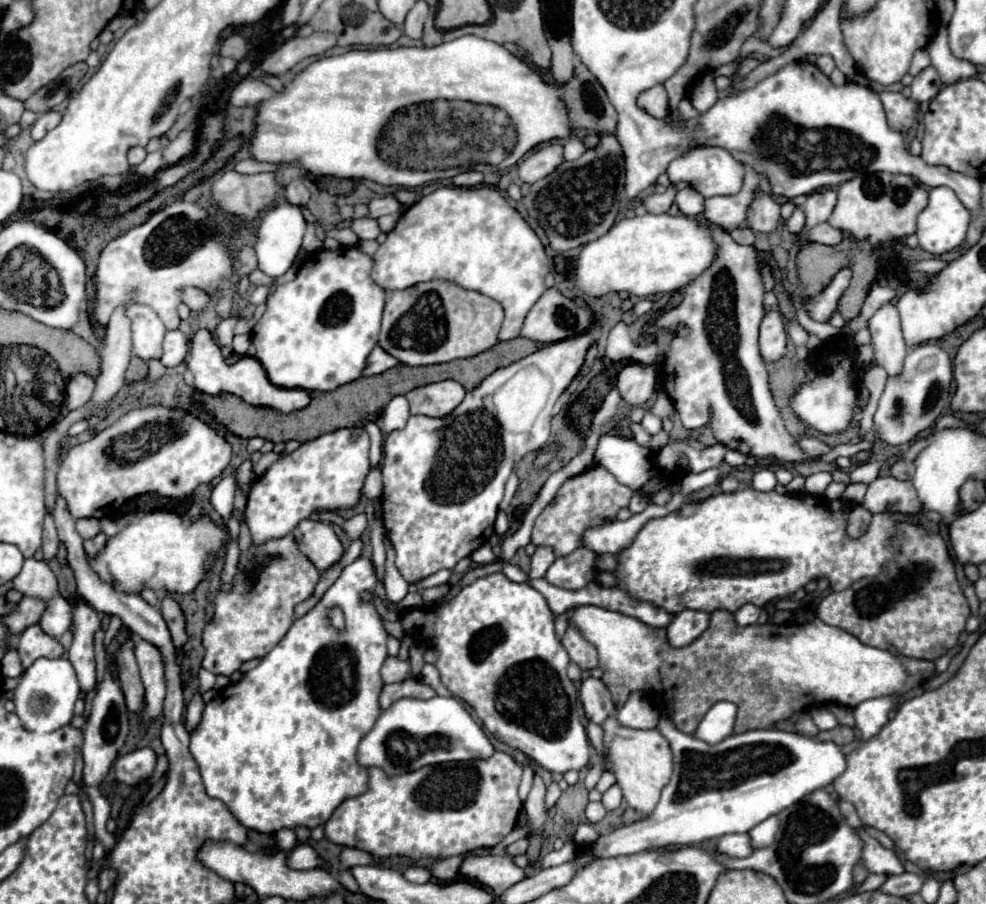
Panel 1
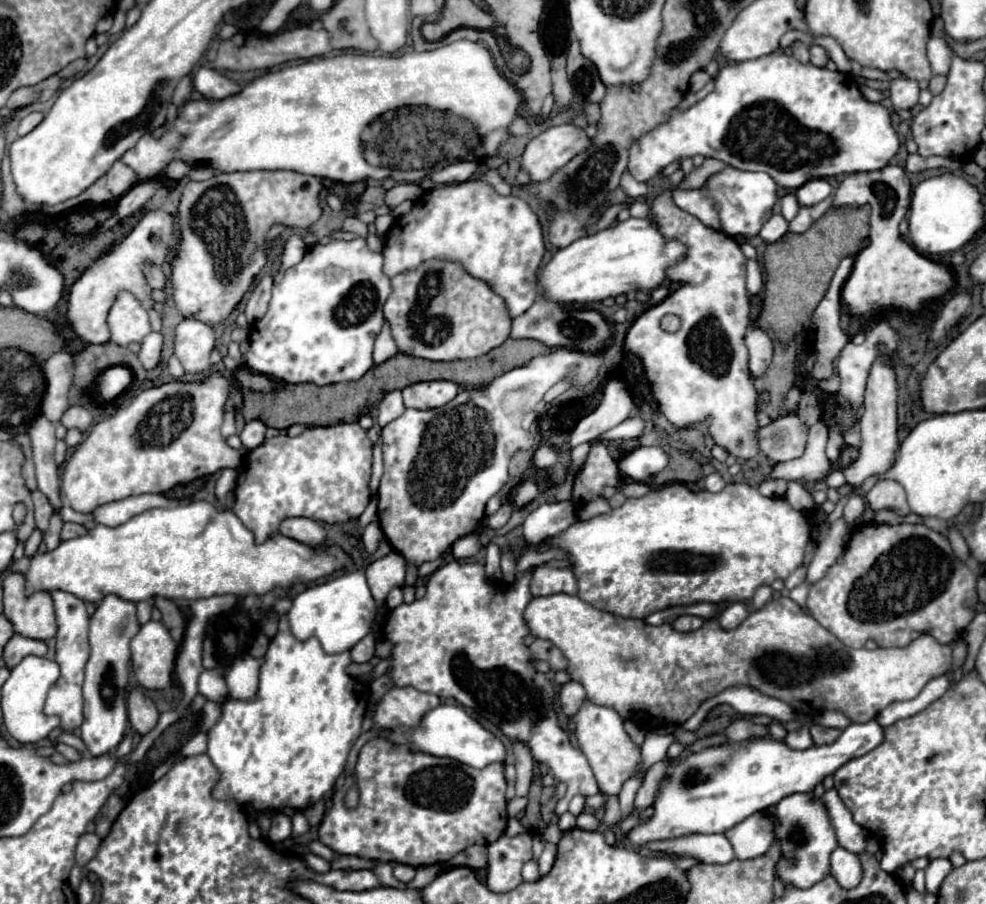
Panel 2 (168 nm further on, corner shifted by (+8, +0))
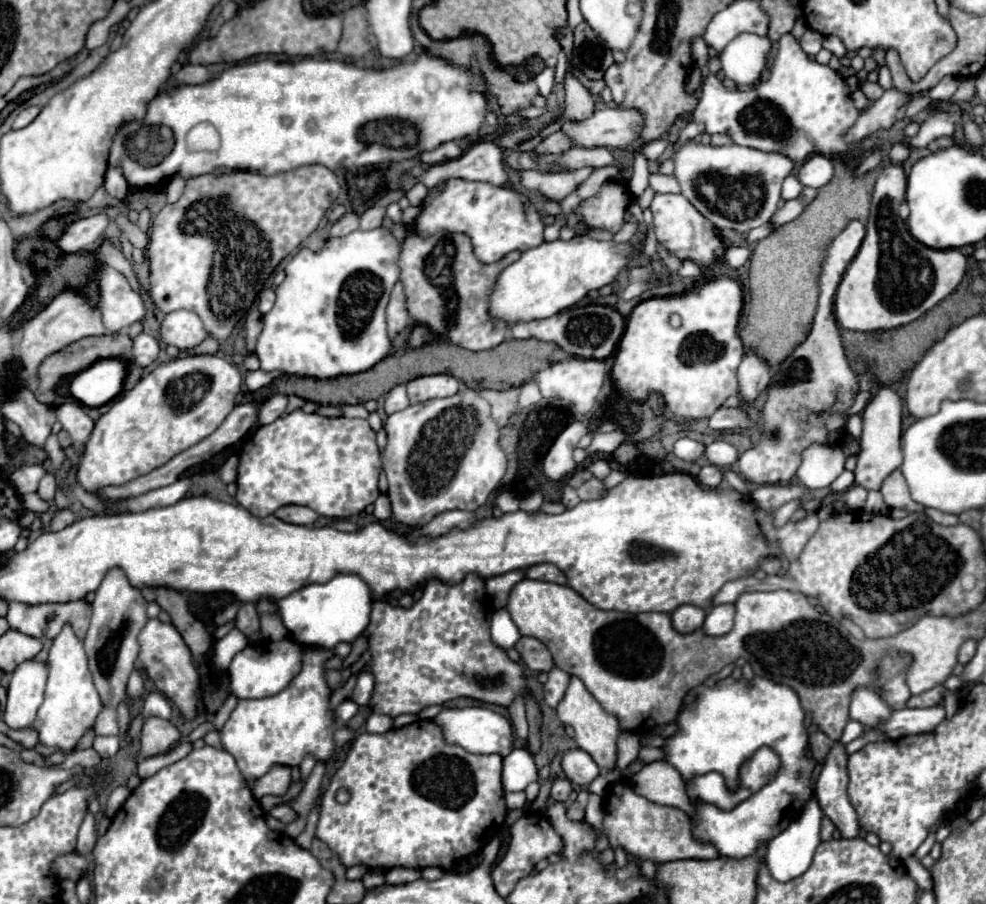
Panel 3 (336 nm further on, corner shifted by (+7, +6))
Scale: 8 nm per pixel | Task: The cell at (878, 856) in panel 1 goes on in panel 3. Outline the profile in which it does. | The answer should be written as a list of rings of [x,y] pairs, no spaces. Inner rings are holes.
[[[836,743],[828,757],[826,763],[818,775],[818,781],[814,785],[814,795],[824,811],[826,817],[836,825],[836,829],[842,833],[844,839],[858,837],[860,825],[856,817],[856,809],[850,805],[846,787],[848,787],[848,773],[846,773],[846,753],[844,745]]]

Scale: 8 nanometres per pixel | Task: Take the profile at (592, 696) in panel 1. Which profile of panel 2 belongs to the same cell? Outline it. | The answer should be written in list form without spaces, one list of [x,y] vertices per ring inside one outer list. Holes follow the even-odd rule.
[[[565,683],[559,691],[559,701],[561,701],[561,709],[565,715],[575,715],[577,707],[581,707],[581,703],[585,701],[585,689],[581,687],[581,683]]]

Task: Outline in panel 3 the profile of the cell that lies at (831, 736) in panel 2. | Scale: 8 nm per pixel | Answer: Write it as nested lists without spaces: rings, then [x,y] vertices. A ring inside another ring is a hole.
[[[814,729],[810,733],[810,747],[812,747],[812,755],[814,755],[814,761],[824,761],[824,757],[828,755],[828,751],[834,747],[836,741],[832,741],[830,737],[826,737],[826,733],[822,733],[820,729]]]

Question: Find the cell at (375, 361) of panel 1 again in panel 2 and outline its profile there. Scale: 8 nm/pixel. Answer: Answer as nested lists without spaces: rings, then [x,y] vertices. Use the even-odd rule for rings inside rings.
[[[385,323],[383,329],[381,329],[381,333],[379,333],[379,337],[377,337],[377,341],[375,341],[373,359],[375,359],[375,363],[379,365],[379,363],[391,359],[393,355],[397,355],[397,351],[399,351],[399,349],[397,349],[395,339],[393,339],[393,335],[391,335],[391,327],[389,327],[389,323]]]

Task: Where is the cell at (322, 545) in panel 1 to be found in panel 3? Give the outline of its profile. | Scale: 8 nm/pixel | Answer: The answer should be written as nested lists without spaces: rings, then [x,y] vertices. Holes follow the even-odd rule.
[[[300,505],[280,507],[274,515],[286,523],[292,523],[292,525],[314,525],[314,521],[318,519],[318,513],[314,513],[308,507],[300,507]]]

